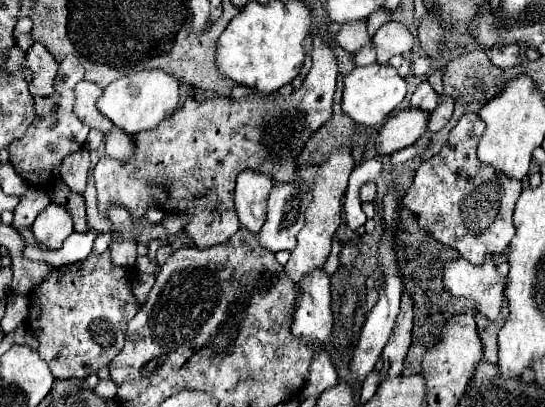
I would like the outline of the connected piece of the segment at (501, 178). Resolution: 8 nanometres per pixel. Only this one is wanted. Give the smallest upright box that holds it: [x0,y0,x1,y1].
[401,113,523,265]

